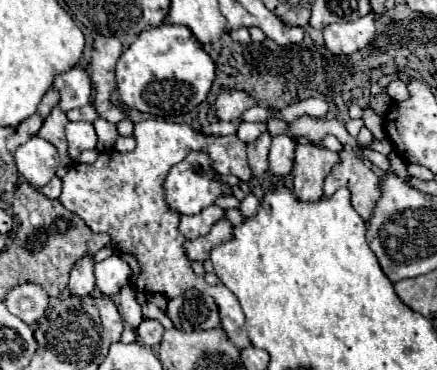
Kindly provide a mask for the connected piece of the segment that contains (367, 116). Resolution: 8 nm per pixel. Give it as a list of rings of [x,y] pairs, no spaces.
[[[364,108],[362,120],[364,120],[366,128],[372,132],[374,140],[378,140],[378,142],[380,142],[380,140],[384,140],[384,138],[386,138],[386,134],[384,134],[384,130],[382,130],[382,118],[380,118],[372,108]]]

